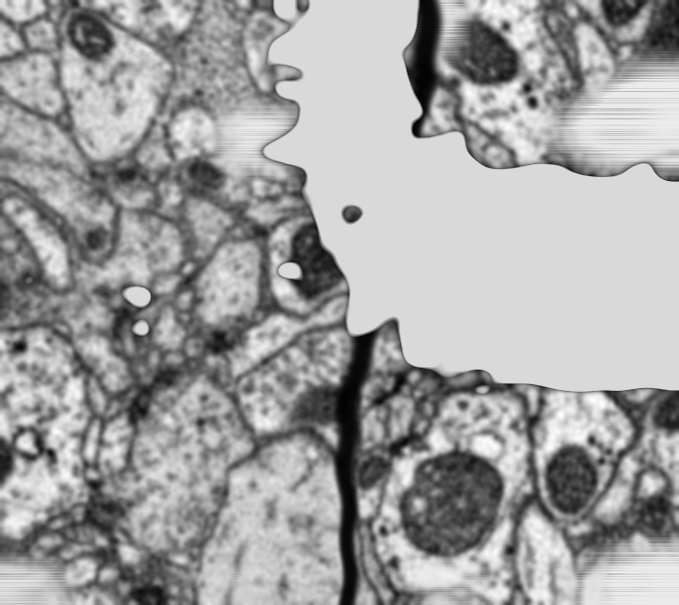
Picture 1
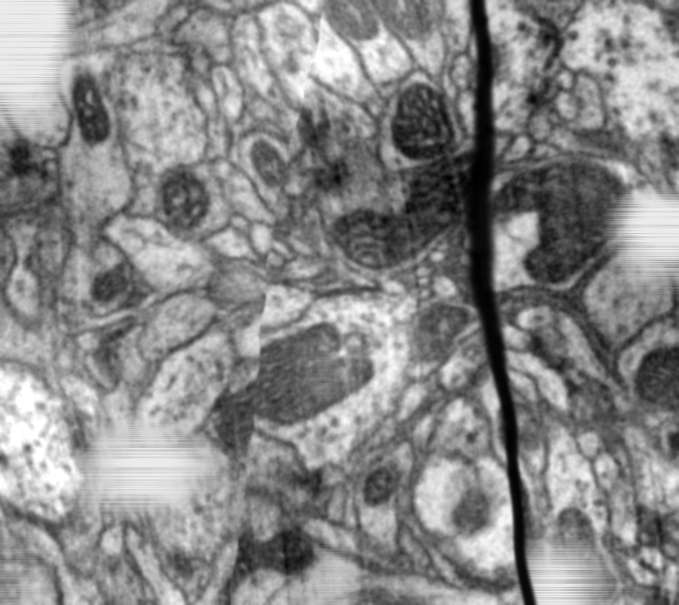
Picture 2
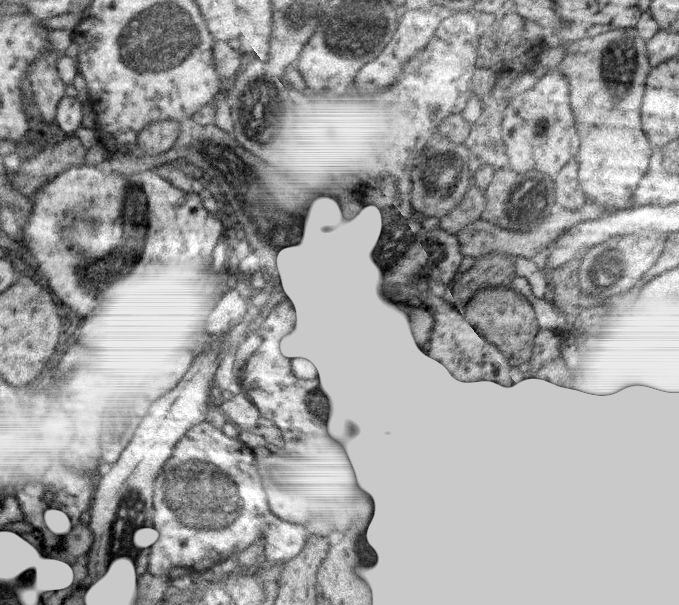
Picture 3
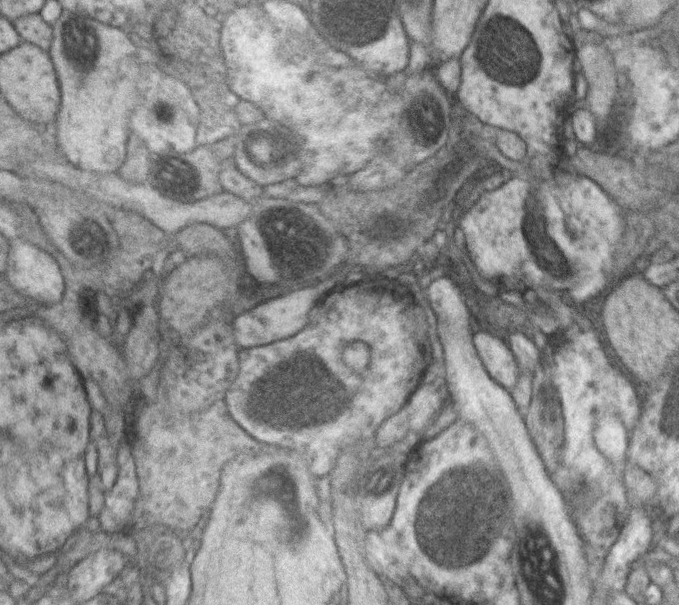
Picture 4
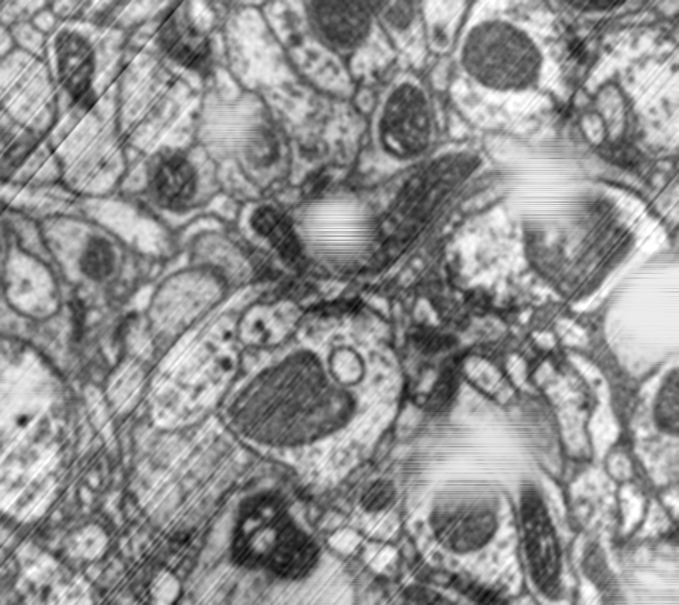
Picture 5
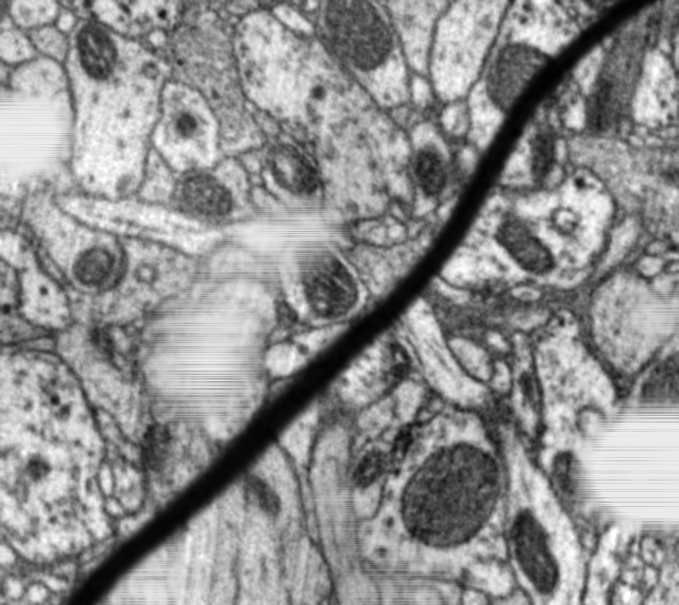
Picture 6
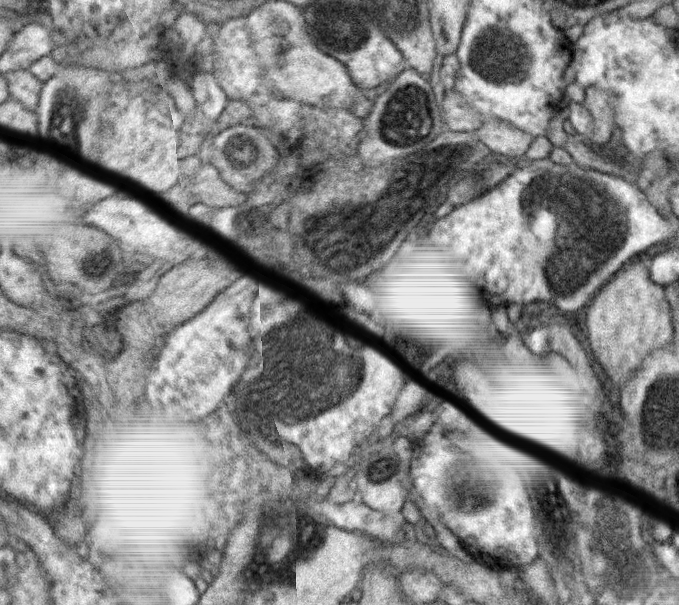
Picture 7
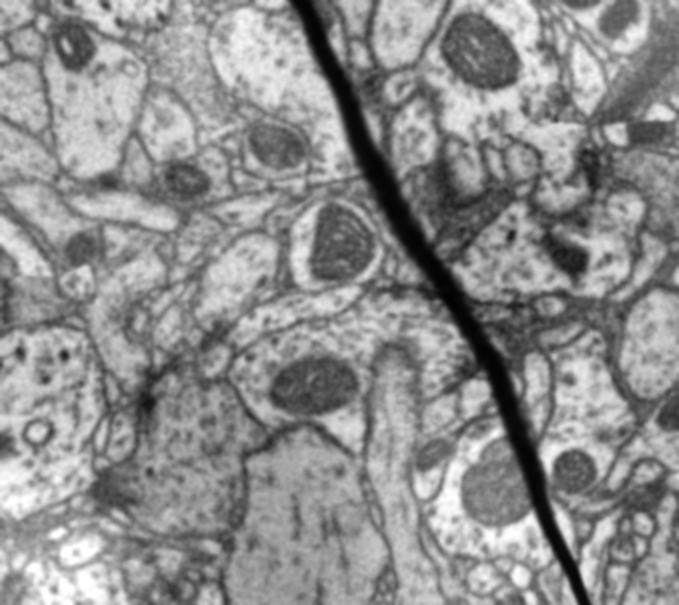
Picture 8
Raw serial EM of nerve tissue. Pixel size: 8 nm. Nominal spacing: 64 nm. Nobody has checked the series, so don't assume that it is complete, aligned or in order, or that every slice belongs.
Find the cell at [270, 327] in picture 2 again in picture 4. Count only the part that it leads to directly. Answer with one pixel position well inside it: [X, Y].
[286, 316]

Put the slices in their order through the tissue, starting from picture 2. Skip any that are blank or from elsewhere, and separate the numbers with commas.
2, 7, 5, 3, 4, 6, 8, 1

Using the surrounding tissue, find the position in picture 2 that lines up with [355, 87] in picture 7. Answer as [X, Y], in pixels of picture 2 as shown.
[367, 80]

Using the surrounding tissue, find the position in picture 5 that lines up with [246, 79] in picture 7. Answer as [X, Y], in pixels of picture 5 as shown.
[259, 69]

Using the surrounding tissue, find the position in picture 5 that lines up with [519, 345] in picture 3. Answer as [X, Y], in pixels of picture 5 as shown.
[171, 327]

